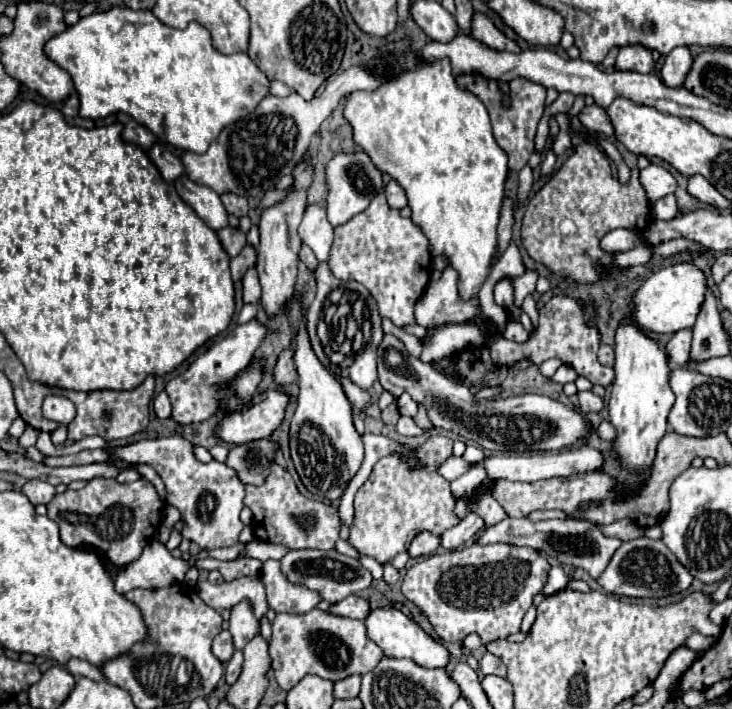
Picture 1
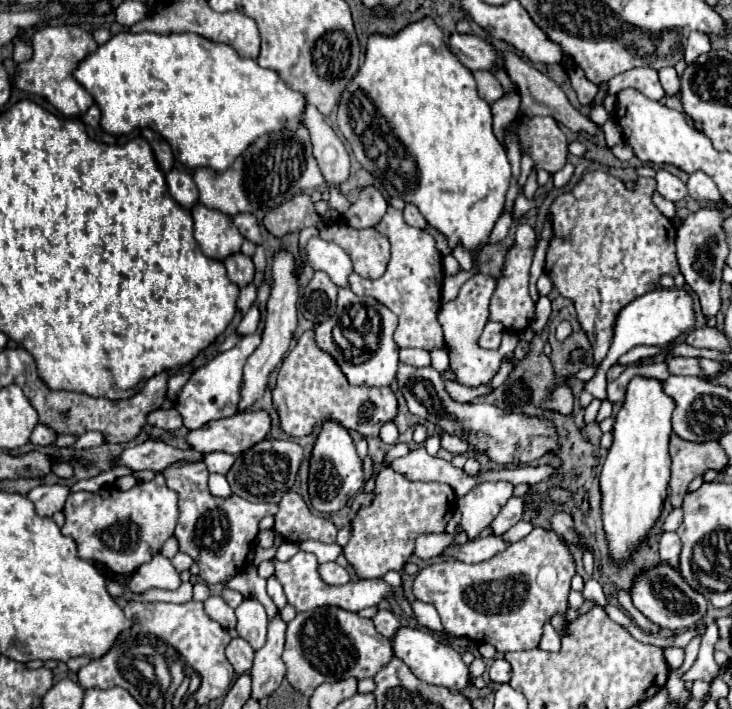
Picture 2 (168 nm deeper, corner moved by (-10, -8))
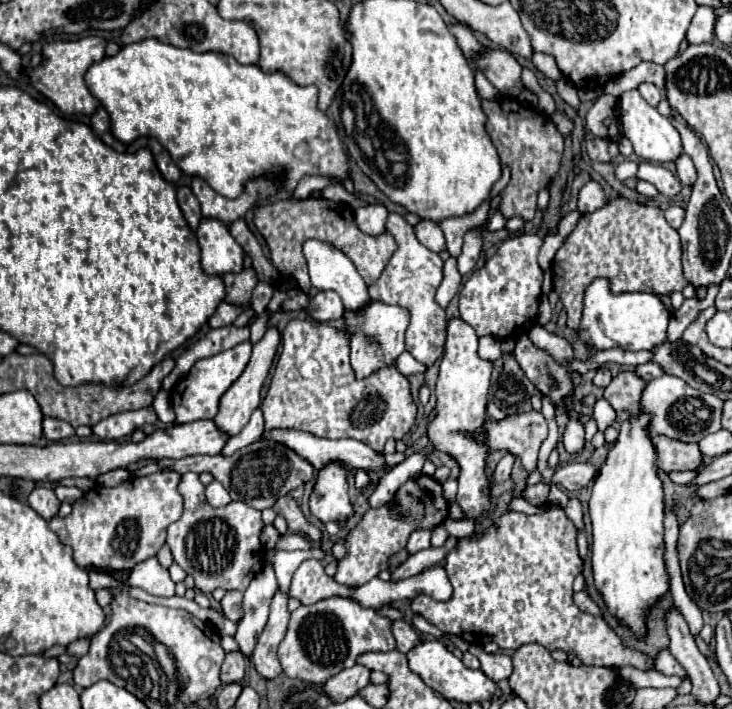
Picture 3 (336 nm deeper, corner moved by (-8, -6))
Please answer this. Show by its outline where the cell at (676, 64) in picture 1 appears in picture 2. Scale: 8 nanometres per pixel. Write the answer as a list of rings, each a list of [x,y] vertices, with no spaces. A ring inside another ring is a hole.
[[[692,32],[690,38],[688,38],[688,44],[684,48],[684,60],[686,60],[686,64],[688,66],[694,64],[696,58],[700,54],[706,54],[708,50],[710,50],[710,38],[704,36],[704,34],[700,34],[700,32]]]

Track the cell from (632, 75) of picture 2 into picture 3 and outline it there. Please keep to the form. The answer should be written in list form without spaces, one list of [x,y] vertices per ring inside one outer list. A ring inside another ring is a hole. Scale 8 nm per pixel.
[[[640,84],[638,86],[638,92],[642,94],[642,98],[650,104],[650,106],[658,106],[658,102],[662,100],[662,90],[660,88],[656,88],[654,84]]]

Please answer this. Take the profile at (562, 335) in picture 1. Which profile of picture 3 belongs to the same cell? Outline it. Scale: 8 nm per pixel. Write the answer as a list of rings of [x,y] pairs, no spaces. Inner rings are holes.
[[[621,372],[604,388],[604,398],[612,404],[616,412],[630,410],[634,404],[638,406],[638,398],[644,390],[642,378],[634,372]]]

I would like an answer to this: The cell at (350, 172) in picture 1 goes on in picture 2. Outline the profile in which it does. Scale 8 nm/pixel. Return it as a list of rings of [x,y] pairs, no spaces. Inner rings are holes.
[[[364,186],[358,200],[342,214],[342,220],[352,228],[372,228],[388,208],[386,198],[374,186]]]

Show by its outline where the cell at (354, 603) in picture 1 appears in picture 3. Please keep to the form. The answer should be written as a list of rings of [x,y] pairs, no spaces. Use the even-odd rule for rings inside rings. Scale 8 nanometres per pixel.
[[[396,620],[394,624],[392,624],[392,632],[394,632],[394,638],[396,638],[396,648],[400,650],[400,652],[410,652],[416,644],[420,644],[420,636],[418,636],[418,632],[410,626],[410,624],[406,624],[404,620]]]

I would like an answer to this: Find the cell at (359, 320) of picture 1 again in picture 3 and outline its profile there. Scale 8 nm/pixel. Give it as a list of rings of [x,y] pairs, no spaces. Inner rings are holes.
[[[370,302],[362,314],[344,314],[344,320],[348,324],[348,330],[352,334],[352,366],[358,378],[370,376],[378,366],[388,366],[392,364],[398,354],[406,350],[404,344],[404,332],[410,322],[410,314],[402,306],[388,306],[382,302]]]

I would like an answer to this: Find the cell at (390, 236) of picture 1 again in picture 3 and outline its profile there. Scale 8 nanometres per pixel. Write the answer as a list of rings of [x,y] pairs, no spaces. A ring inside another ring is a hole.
[[[396,212],[388,216],[386,230],[396,238],[398,250],[390,258],[388,266],[380,274],[378,282],[372,284],[370,298],[384,302],[384,304],[398,304],[404,306],[410,312],[410,326],[406,330],[406,350],[422,362],[426,368],[430,368],[444,352],[444,342],[446,342],[446,312],[436,304],[434,294],[442,282],[442,258],[434,254],[432,250],[426,250],[414,234],[414,228]]]

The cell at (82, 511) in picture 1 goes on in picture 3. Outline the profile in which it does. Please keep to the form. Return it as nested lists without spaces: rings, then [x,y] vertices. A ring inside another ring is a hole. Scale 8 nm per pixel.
[[[162,470],[144,478],[132,478],[116,488],[90,488],[66,518],[54,516],[48,526],[58,534],[64,546],[72,548],[74,562],[82,568],[98,568],[104,572],[132,570],[138,562],[152,558],[158,546],[166,542],[166,528],[182,514],[182,496],[178,492],[180,474]]]

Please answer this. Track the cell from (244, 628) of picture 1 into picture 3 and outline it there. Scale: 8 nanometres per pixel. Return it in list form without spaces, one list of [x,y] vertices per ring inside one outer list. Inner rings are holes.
[[[264,566],[250,582],[250,586],[244,592],[244,618],[238,622],[236,642],[244,656],[250,656],[254,650],[254,642],[268,620],[268,606],[278,590],[274,570],[270,566]]]

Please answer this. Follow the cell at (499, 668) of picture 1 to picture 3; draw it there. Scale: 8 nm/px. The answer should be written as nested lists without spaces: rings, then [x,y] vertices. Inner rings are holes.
[[[476,648],[474,654],[478,656],[482,664],[482,672],[494,680],[500,682],[512,674],[512,658],[508,654],[488,654],[482,648]]]

